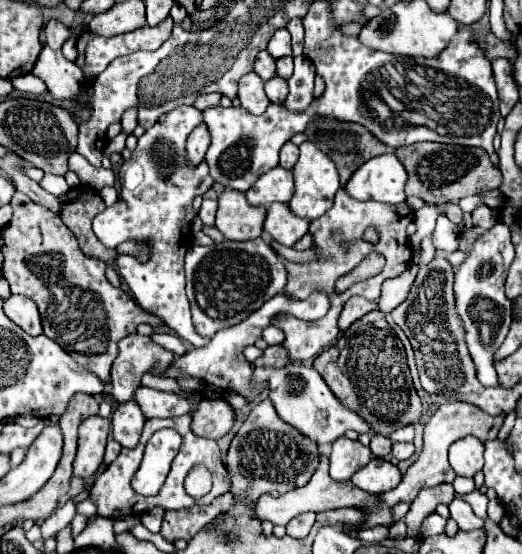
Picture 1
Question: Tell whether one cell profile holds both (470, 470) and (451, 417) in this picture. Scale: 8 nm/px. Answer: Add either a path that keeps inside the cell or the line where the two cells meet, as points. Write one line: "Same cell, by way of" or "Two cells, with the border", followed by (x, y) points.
Two cells, with the border (457, 475), (453, 468), (451, 468), (448, 459), (450, 446), (469, 435), (483, 441)

